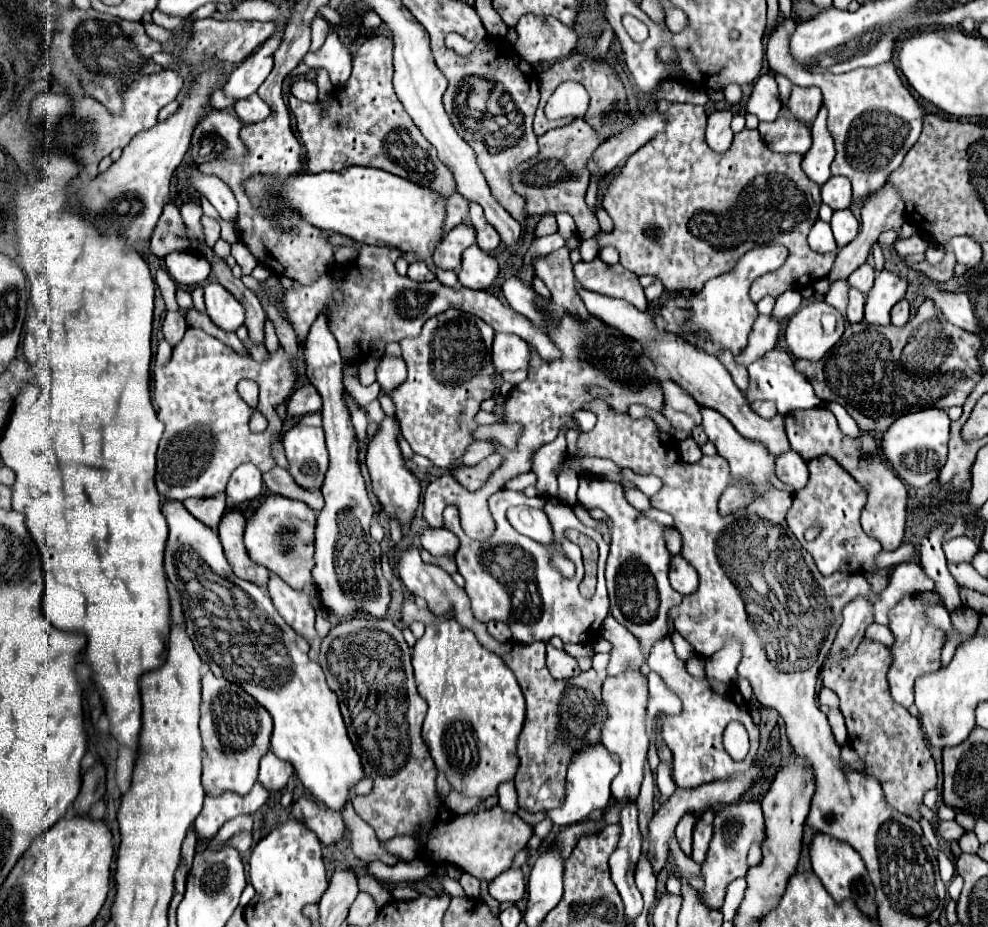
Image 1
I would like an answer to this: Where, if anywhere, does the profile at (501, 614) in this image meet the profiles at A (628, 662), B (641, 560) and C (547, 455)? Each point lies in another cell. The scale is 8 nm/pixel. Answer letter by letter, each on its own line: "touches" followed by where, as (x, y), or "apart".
A: touches (602, 624)
B: touches (606, 580)
C: touches (547, 497)

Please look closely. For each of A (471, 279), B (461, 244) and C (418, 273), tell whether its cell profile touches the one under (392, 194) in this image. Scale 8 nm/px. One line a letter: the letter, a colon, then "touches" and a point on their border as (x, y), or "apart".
A: touches (458, 279)
B: touches (434, 261)
C: touches (429, 269)

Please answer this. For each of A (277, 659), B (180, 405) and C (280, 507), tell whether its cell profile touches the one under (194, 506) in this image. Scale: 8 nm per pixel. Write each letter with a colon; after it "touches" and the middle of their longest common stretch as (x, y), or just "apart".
A: touches (196, 517)
B: touches (203, 496)
C: apart

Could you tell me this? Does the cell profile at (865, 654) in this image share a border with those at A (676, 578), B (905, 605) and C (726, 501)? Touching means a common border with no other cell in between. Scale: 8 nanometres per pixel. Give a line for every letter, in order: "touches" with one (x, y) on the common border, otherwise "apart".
A: apart
B: touches (888, 682)
C: apart

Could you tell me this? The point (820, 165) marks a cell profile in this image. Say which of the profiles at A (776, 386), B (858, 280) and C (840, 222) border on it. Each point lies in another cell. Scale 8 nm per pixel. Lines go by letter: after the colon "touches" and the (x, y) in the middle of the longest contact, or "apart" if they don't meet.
A: apart
B: apart
C: apart

